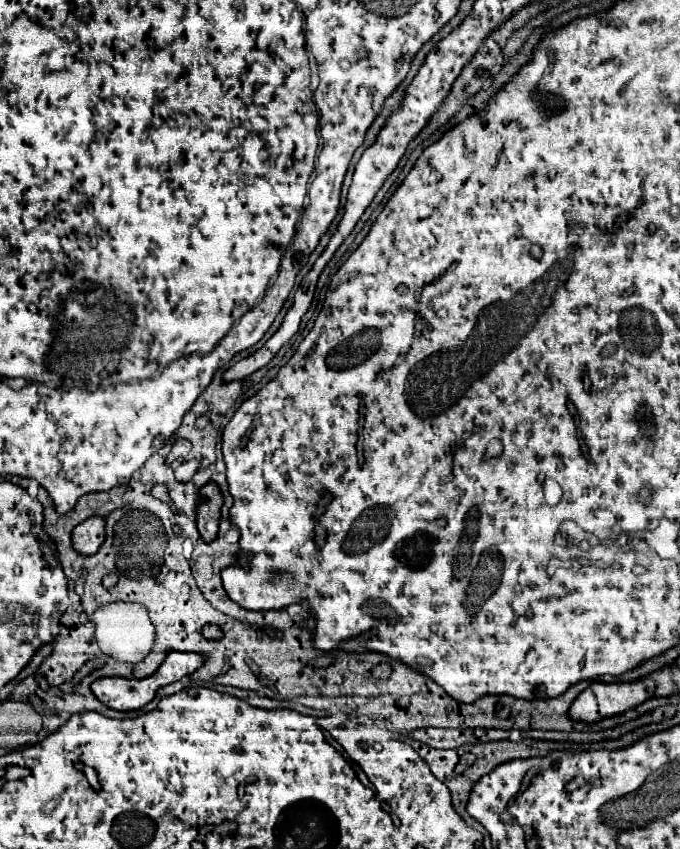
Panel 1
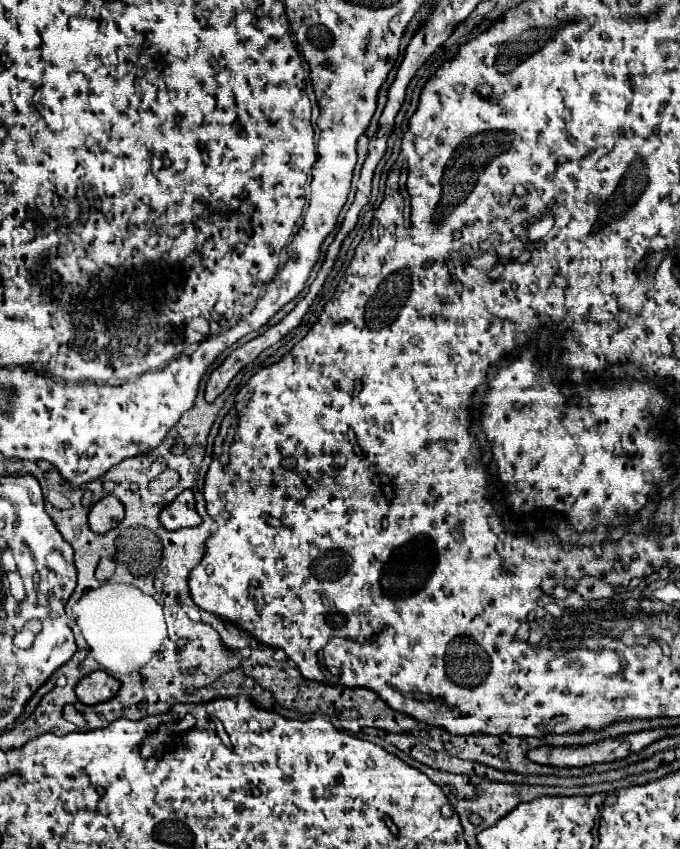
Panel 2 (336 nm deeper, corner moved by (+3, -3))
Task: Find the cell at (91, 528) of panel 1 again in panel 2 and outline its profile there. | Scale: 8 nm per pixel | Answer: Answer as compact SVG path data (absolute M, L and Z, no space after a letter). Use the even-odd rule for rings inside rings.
M104 496L96 502L88 514L90 530L96 534L106 534L108 530L116 528L124 518L124 508L114 496Z

